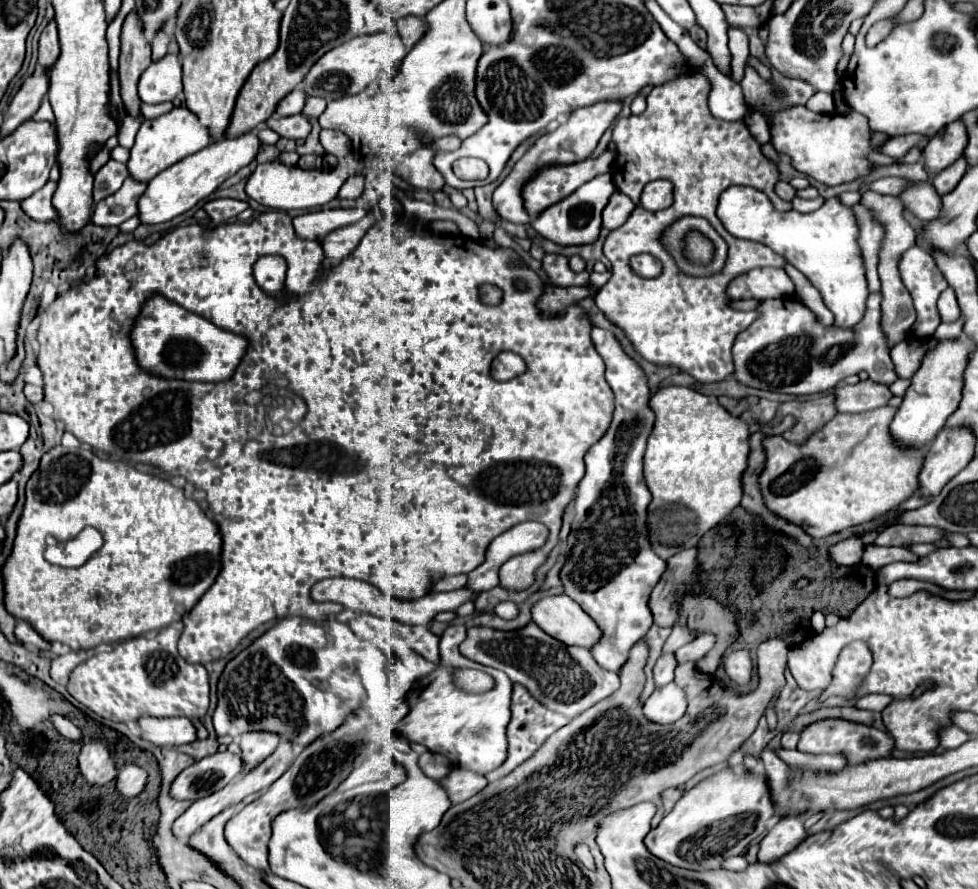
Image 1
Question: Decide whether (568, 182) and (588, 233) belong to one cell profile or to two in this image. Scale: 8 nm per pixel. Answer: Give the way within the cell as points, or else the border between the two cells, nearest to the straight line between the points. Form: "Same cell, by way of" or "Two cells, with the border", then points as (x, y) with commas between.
Two cells, with the border (532, 221), (538, 220), (542, 211), (556, 205), (556, 203), (560, 203), (562, 199), (572, 195), (584, 183), (591, 181), (598, 175), (611, 172)

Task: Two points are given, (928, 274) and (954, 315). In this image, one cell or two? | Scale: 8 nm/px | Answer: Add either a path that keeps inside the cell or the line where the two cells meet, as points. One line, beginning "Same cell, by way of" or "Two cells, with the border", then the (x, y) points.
Two cells, with the border (941, 322), (939, 318), (939, 311), (937, 308), (937, 302), (940, 298), (940, 295), (949, 286)

